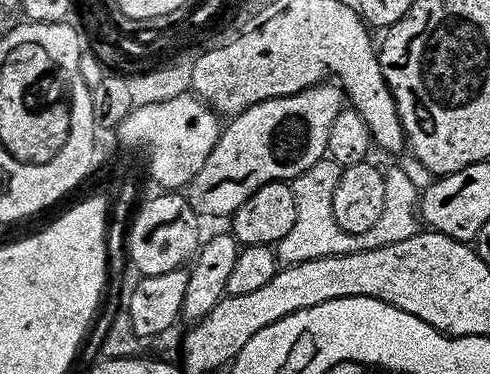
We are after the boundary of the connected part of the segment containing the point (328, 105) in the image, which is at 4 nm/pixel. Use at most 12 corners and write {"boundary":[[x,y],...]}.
{"boundary":[[336,84],[263,102],[223,127],[186,197],[228,220],[266,184],[325,161]]}

